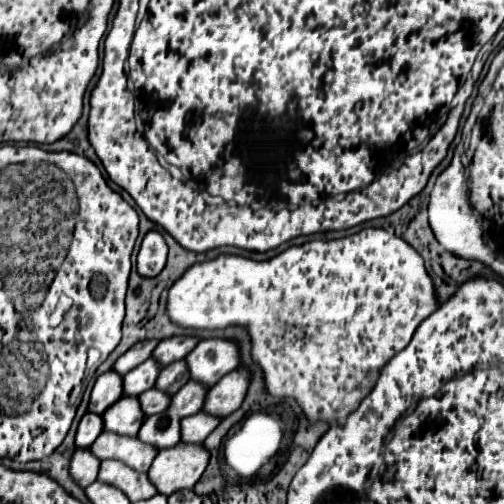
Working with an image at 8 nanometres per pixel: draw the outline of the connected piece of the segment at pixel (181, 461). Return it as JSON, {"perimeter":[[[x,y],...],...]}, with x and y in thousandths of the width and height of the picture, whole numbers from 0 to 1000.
{"perimeter":[[[357,877],[345,889],[317,893],[310,901],[310,909],[294,933],[294,948],[310,964],[313,980],[337,984],[357,972],[381,972],[385,960],[393,956],[393,948],[401,944],[409,921],[413,921],[413,897],[401,889],[401,881],[361,881]]]}

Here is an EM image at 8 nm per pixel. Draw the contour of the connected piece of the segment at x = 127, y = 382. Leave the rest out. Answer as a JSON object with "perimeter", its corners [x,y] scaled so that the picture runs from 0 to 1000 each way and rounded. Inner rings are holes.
{"perimeter":[[[294,710],[242,750],[242,786],[278,786],[286,774],[298,774],[306,766],[313,738],[317,726]]]}

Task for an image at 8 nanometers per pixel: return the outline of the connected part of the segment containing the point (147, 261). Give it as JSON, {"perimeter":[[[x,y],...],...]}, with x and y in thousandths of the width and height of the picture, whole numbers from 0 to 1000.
{"perimeter":[[[294,456],[274,500],[274,540],[290,552],[313,548],[329,524],[329,504],[333,488],[325,468],[313,456]]]}

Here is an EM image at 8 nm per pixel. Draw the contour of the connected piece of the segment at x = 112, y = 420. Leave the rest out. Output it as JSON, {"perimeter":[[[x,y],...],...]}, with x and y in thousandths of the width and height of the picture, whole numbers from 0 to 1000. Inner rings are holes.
{"perimeter":[[[238,790],[202,821],[202,837],[206,837],[206,857],[226,857],[238,865],[266,869],[286,837],[286,821],[270,790]]]}

